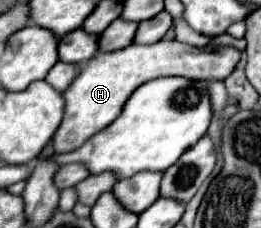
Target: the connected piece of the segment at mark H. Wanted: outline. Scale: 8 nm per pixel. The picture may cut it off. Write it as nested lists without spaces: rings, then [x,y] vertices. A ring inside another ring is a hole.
[[[159,40],[149,46],[131,44],[113,52],[99,52],[91,60],[83,62],[73,84],[63,92],[65,116],[53,136],[53,148],[57,154],[71,152],[83,146],[99,130],[107,128],[123,110],[129,96],[141,84],[161,76],[185,76],[191,80],[225,80],[239,62],[241,52],[233,46],[197,48],[177,40]]]

